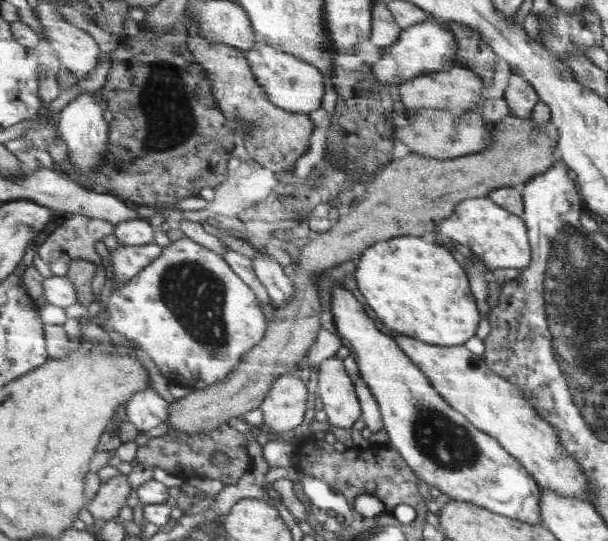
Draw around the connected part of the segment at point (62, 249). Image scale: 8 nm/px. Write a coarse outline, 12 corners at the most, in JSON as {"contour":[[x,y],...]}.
{"contour":[[73,214],[38,247],[54,275],[73,259],[101,263],[96,243],[115,235],[106,219]]}

